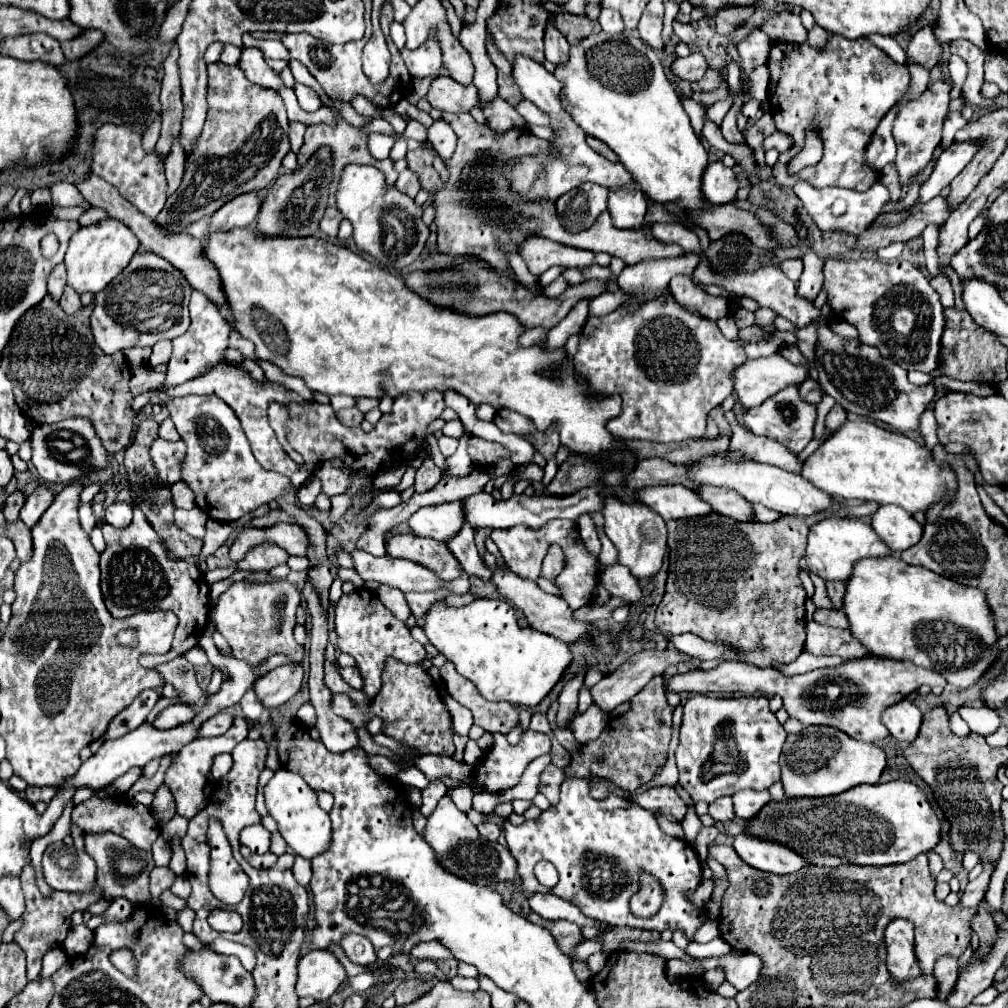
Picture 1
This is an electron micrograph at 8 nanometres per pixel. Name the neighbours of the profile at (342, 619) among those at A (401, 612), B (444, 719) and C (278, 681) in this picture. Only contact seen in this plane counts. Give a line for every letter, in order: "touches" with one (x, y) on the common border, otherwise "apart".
A: touches (387, 609)
B: touches (384, 668)
C: apart

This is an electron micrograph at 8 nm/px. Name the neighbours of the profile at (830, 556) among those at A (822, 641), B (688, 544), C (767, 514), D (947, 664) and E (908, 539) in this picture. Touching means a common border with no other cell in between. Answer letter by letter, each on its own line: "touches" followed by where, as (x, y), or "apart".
A: apart
B: touches (807, 534)
C: apart
D: touches (866, 558)
E: touches (881, 539)

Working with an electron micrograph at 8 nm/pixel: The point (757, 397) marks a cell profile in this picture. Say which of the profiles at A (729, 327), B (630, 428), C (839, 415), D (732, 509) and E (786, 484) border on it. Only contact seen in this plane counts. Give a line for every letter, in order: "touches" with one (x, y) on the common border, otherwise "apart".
A: apart
B: touches (733, 375)
C: apart
D: apart
E: apart

